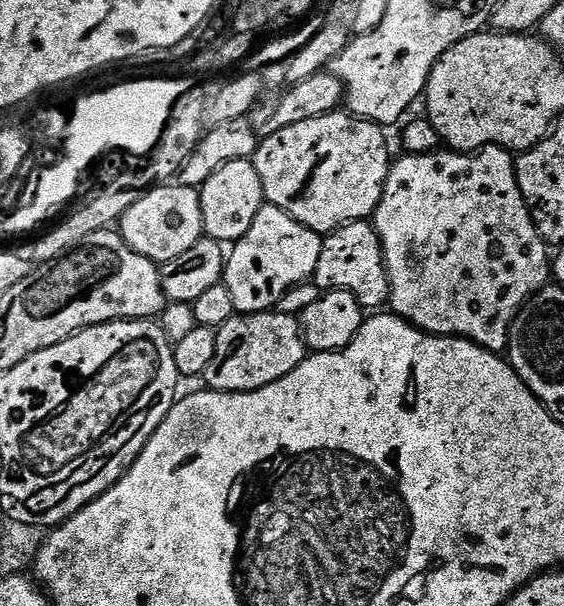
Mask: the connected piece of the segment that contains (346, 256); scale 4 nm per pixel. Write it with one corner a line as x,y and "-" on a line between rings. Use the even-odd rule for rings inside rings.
369,220
353,221
341,225
334,232
325,234
320,247
320,260
312,278
319,290
339,289
348,291
360,303
363,311
378,311
389,302
390,284
382,254
382,244

